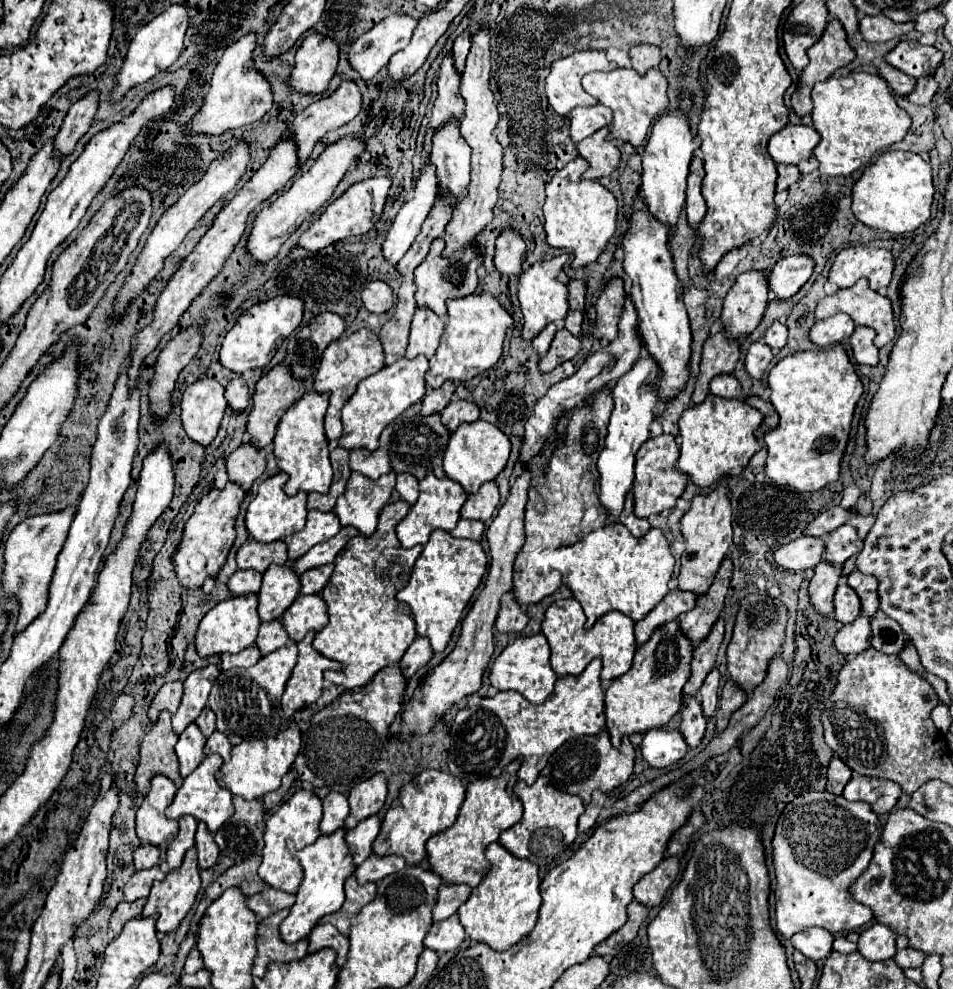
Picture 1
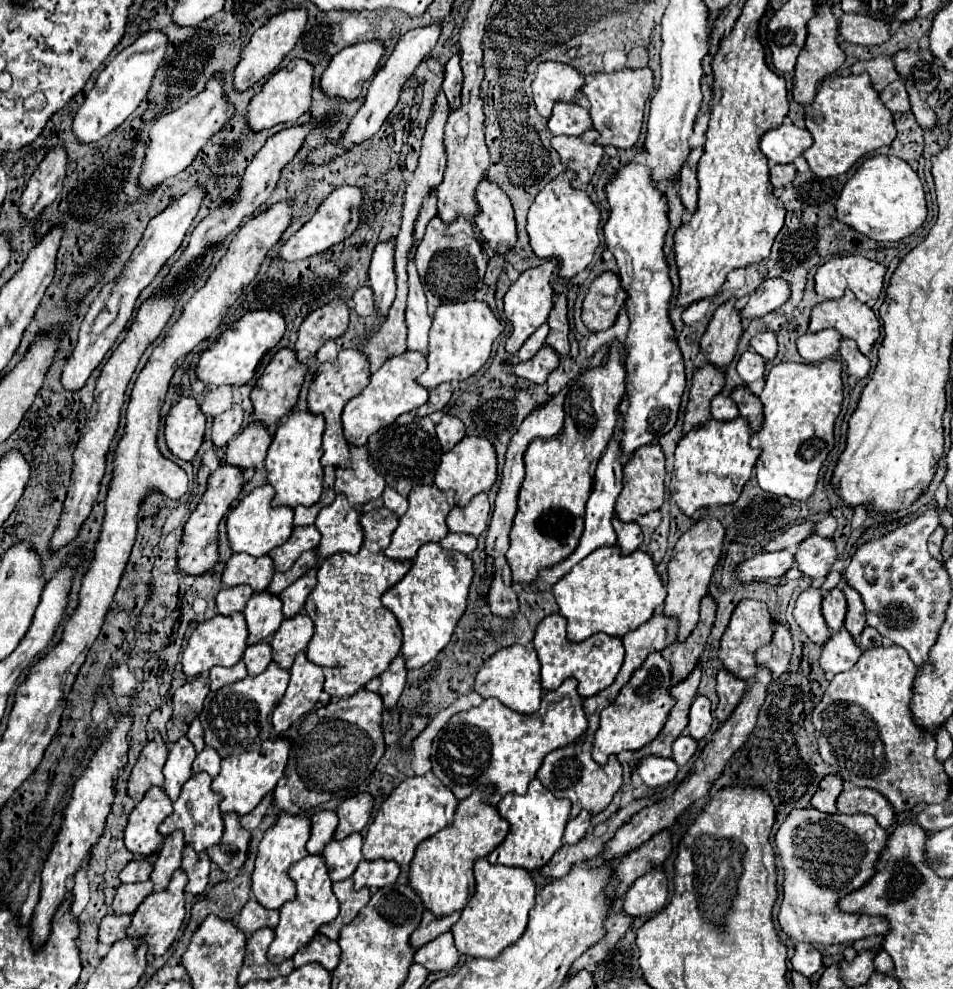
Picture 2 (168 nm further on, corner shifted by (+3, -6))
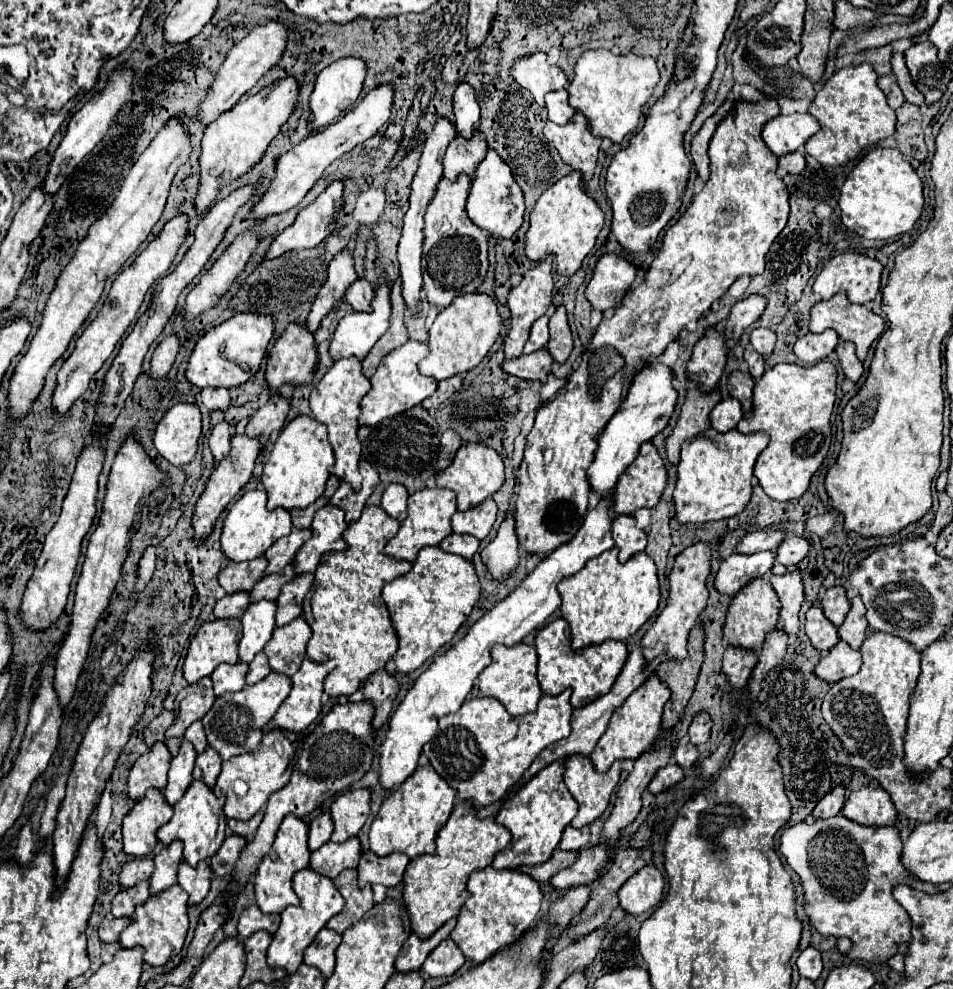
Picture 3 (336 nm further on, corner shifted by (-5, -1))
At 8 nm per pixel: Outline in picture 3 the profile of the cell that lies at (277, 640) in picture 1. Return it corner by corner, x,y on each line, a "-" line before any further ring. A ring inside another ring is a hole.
258,653
254,657
254,661
248,665
248,675
246,675
246,685
254,685
258,681
262,681
266,675
270,673
270,667
268,667
268,657
264,653

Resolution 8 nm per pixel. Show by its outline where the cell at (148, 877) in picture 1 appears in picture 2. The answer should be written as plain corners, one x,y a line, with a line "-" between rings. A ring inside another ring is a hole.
136,882
136,884
120,884
116,898
112,902
114,914
132,914
142,904
142,900
152,892
152,882

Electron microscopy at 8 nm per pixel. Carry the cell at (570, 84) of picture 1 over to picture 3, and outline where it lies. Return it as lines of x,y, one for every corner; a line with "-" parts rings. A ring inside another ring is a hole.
532,53
528,57
520,57
512,65
510,75
520,87
532,93
534,101
540,107
544,107
544,95
548,91
558,91
568,85
566,75
558,67
548,65
544,53

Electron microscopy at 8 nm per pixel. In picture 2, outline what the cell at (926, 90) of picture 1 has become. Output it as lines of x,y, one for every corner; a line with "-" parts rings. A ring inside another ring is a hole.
904,80
892,82
882,94
880,94
884,106
892,112
908,112
910,110
910,94
906,90

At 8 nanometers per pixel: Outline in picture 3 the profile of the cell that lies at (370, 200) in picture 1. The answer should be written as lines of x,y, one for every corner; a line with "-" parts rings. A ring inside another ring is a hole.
342,181
330,183
310,205
306,205
290,227
276,235
266,259
276,259
292,249
310,249
322,243
334,229
334,213
342,203

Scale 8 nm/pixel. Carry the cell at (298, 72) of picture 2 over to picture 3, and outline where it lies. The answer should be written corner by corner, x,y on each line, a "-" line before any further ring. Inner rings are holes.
286,77
262,89
260,93
244,101
238,101
234,109
230,109
228,113
222,113
218,121
206,127
204,137
202,137
202,151
198,155
200,183
198,183
198,193
194,199
198,217
204,217
204,213
214,205
224,185
246,175
262,159
274,135
278,135
280,125
290,117
292,109
296,107
296,99
298,99
298,83
296,79

